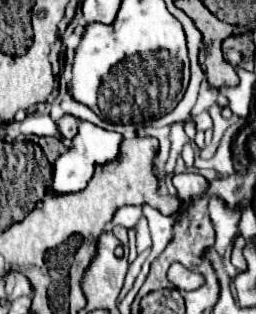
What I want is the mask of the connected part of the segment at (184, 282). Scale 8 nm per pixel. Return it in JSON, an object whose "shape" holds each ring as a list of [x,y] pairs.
{"shape":[[[174,262],[168,270],[168,280],[172,282],[172,286],[176,286],[178,290],[196,290],[198,286],[204,284],[204,278],[196,272],[186,270],[182,264]]]}

